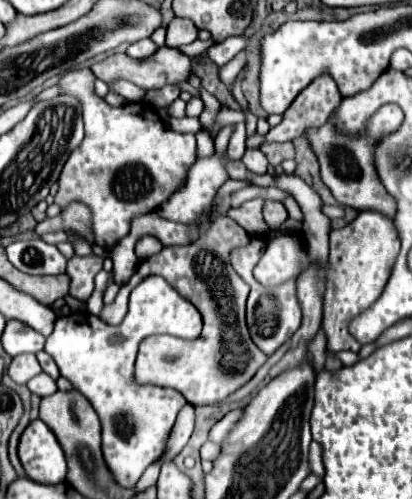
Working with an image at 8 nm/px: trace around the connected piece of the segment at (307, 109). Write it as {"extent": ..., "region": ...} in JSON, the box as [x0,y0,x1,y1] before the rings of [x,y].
{"extent":[247,73,341,149],"region":[[[327,73],[315,77],[299,95],[297,99],[291,103],[291,107],[285,111],[285,119],[277,125],[271,127],[267,135],[257,135],[253,133],[251,137],[247,137],[247,147],[251,149],[259,149],[263,143],[285,143],[285,141],[295,141],[299,137],[303,137],[307,133],[307,129],[323,125],[329,119],[331,111],[337,107],[337,103],[341,101],[341,95],[337,91],[337,85]]]}

